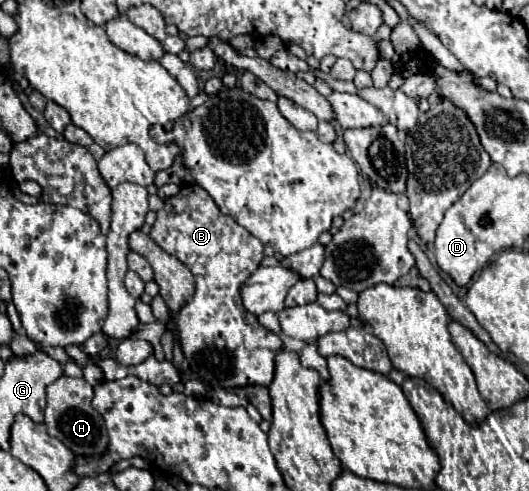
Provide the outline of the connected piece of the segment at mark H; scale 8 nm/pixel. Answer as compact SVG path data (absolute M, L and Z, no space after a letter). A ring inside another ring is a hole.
M62 375L52 385L46 387L48 405L46 405L46 429L48 435L60 439L74 455L100 459L108 451L108 431L102 415L92 407L94 389L86 379L72 379Z

